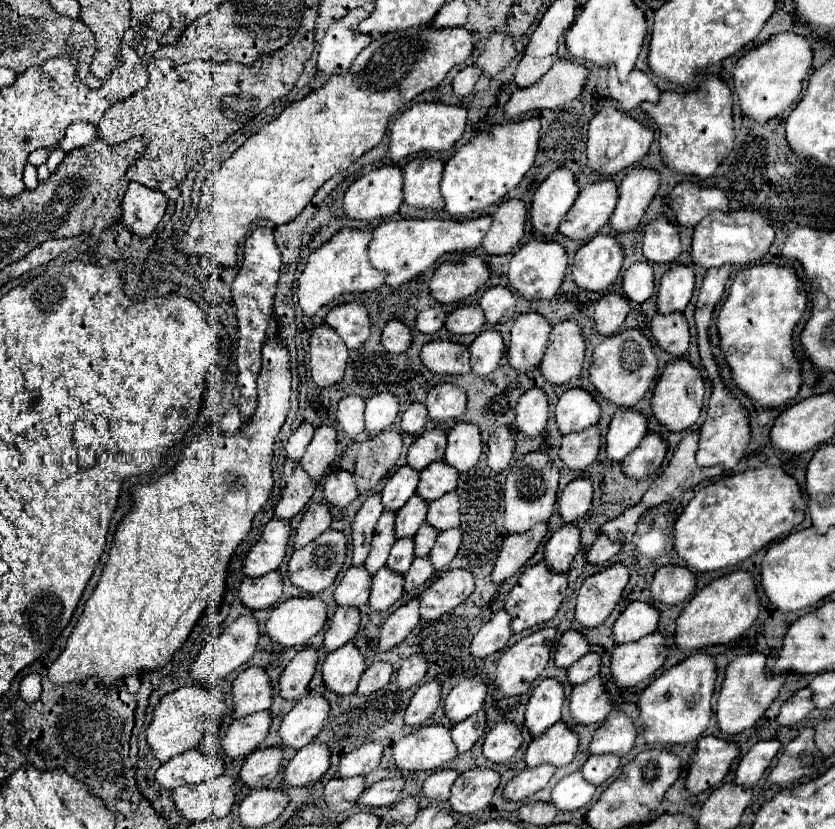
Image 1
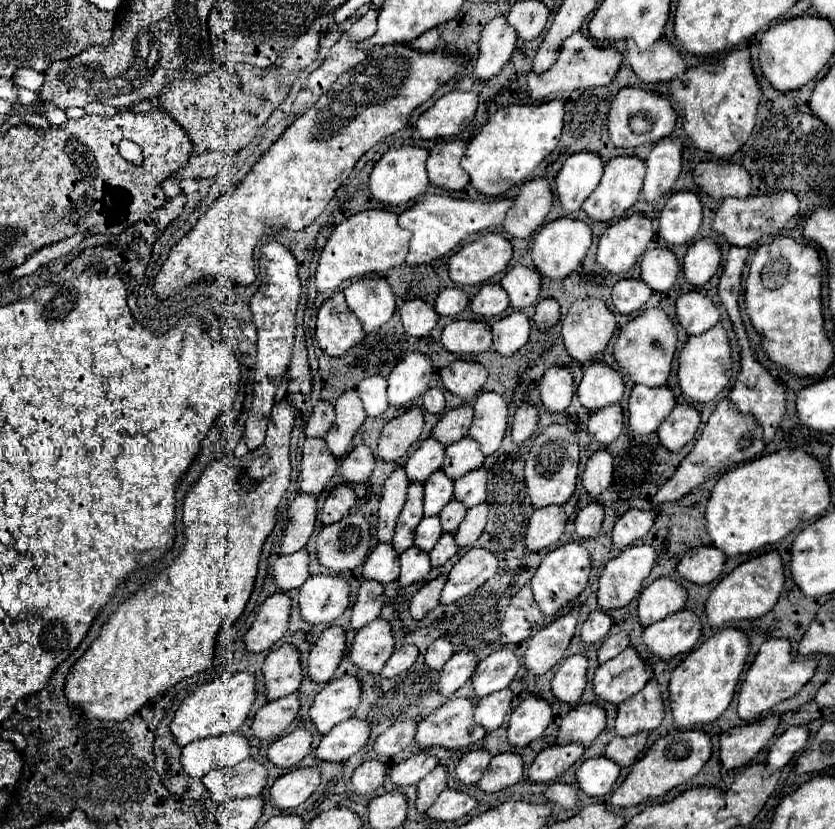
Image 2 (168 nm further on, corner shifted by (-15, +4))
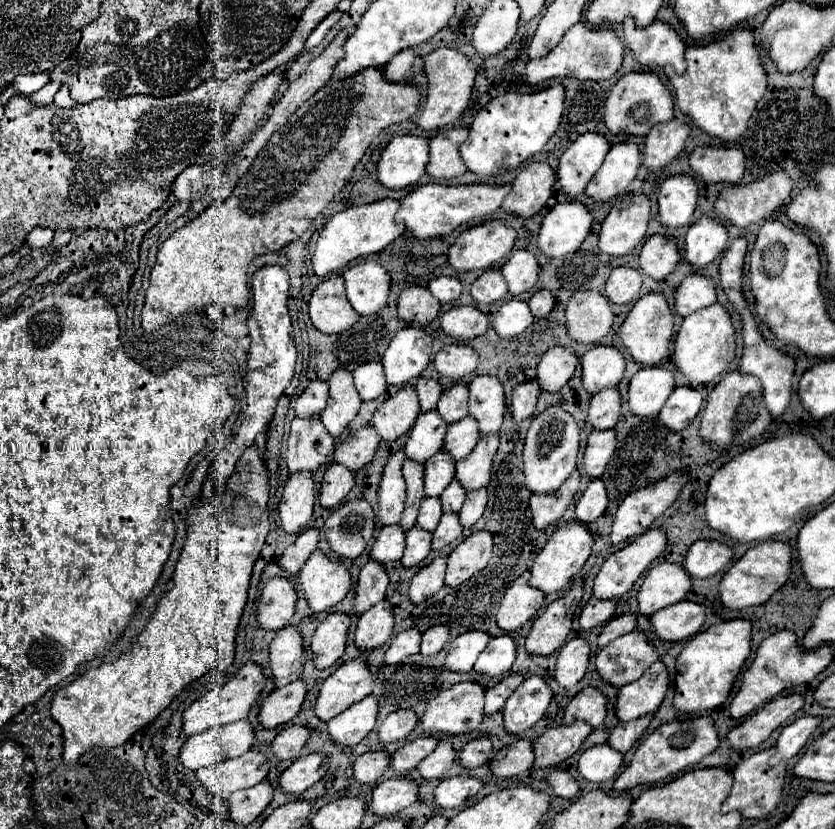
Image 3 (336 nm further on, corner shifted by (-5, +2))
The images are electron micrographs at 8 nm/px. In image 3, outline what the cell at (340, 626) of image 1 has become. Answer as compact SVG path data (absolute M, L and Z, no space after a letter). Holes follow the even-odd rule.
M368 562L358 576L356 592L354 592L354 616L362 616L374 604L382 602L388 588L388 574L384 572L382 564Z

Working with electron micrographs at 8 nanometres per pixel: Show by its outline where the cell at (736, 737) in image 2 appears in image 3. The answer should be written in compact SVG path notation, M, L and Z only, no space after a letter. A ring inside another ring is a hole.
M790 694L768 702L756 714L752 714L750 718L746 718L742 724L734 726L728 732L730 748L736 752L742 752L742 750L760 746L772 734L772 730L780 728L794 712L802 708L802 704L804 702L800 694Z

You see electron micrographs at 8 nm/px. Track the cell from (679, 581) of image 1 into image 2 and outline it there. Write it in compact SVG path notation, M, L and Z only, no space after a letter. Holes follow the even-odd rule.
M698 546L684 554L682 562L678 564L678 572L684 580L694 584L708 584L716 580L726 564L724 552L714 546Z

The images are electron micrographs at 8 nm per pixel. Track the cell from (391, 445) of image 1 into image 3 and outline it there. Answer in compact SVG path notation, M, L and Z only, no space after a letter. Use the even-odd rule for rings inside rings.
M402 388L392 394L374 414L372 426L376 428L380 440L392 444L400 436L412 430L416 418L420 414L418 396L414 388Z

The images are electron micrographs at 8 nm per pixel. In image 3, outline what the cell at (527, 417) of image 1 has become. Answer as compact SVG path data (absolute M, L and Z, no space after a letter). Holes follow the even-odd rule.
M550 348L536 366L536 382L544 392L560 392L568 384L578 364L578 356L570 348Z

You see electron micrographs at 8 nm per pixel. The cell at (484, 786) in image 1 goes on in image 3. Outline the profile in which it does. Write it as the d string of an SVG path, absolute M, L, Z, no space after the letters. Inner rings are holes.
M518 740L498 750L496 756L488 762L488 768L498 778L510 778L510 776L530 772L532 760L534 760L534 754L532 754L530 740Z

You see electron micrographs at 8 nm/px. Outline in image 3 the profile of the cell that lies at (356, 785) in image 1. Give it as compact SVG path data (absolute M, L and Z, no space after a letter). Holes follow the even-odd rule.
M366 752L354 762L354 780L358 784L374 784L388 770L390 756L386 752Z

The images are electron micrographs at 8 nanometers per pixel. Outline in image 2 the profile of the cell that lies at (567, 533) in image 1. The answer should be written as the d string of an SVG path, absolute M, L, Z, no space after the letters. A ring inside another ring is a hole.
M590 502L586 504L578 516L576 516L576 532L580 538L592 538L600 532L600 526L602 526L602 520L604 520L604 506L600 502Z

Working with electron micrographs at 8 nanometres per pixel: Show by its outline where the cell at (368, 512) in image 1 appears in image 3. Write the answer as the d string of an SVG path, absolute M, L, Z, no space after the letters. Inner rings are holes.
M398 450L390 456L384 466L384 474L378 488L378 520L382 526L398 524L404 510L406 484L402 478L404 450Z

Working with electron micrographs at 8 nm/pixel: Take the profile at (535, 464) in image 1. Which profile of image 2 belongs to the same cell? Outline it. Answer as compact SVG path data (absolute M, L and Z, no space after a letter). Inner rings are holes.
M550 424L542 434L532 440L526 460L526 486L534 508L564 504L572 496L578 478L578 454L578 436L564 424Z

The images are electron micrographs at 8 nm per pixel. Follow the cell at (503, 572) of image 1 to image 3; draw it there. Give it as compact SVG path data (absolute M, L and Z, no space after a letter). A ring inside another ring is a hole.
M574 470L570 478L554 492L554 494L532 494L530 496L530 510L532 510L532 524L536 530L546 530L554 522L562 518L574 494L578 492L580 474Z

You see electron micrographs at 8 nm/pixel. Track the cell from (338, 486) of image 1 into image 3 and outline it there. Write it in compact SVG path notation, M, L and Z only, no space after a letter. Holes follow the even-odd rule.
M366 426L338 444L338 448L334 450L334 462L346 466L352 472L358 472L366 468L366 464L372 460L378 442L380 438L376 430L372 426Z

